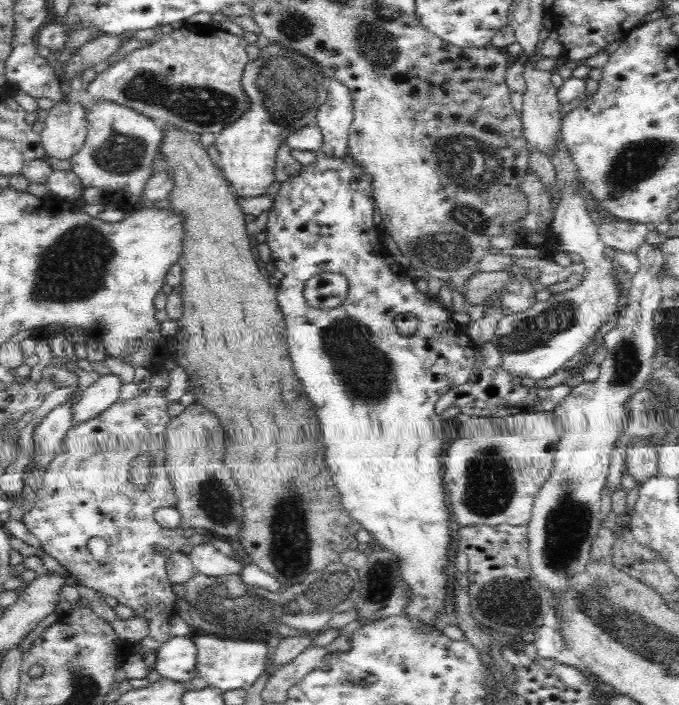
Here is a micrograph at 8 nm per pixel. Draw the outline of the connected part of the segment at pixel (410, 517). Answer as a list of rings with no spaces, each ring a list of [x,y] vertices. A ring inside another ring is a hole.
[[[316,153],[314,162],[302,165],[300,172],[296,176],[290,176],[281,182],[280,189],[273,194],[272,202],[268,210],[268,219],[265,225],[266,244],[270,249],[270,262],[276,269],[280,270],[284,277],[277,286],[277,299],[284,320],[286,322],[286,344],[290,348],[290,360],[296,368],[296,376],[300,378],[304,386],[304,394],[312,400],[316,406],[316,416],[320,420],[322,428],[322,444],[326,446],[326,464],[330,468],[330,475],[337,492],[341,495],[341,502],[348,510],[350,516],[356,520],[365,531],[372,532],[376,542],[384,549],[394,553],[396,558],[400,557],[402,563],[402,577],[413,591],[413,600],[406,606],[406,616],[413,624],[434,624],[432,614],[440,612],[442,600],[446,598],[446,576],[444,576],[444,566],[448,560],[448,544],[450,544],[450,534],[448,534],[448,510],[444,504],[446,498],[444,480],[442,480],[443,460],[442,447],[444,446],[442,433],[441,415],[436,413],[436,402],[440,400],[449,390],[459,387],[470,380],[473,365],[476,364],[476,351],[473,349],[476,344],[465,332],[464,319],[457,318],[449,313],[447,309],[436,299],[432,299],[428,294],[416,288],[415,278],[409,277],[408,270],[400,267],[397,260],[389,254],[383,241],[383,229],[376,225],[374,217],[376,201],[373,198],[371,176],[353,160],[352,155],[346,154],[339,157],[332,157],[326,153]],[[317,272],[340,273],[348,279],[349,292],[346,300],[338,308],[330,308],[326,311],[314,311],[304,300],[301,290],[305,280]],[[400,313],[414,314],[420,320],[417,331],[411,336],[402,336],[396,331],[392,323],[394,316]]]

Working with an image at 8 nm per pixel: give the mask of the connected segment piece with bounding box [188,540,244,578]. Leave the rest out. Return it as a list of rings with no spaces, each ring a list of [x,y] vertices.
[[[210,540],[193,546],[188,555],[199,574],[212,578],[236,574],[244,566],[240,556],[229,559]]]

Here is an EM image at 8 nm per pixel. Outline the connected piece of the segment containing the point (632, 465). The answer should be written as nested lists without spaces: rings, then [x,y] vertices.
[[[639,439],[624,448],[626,452],[626,470],[630,470],[637,482],[644,483],[656,475],[657,461],[655,452],[646,444],[646,439]]]

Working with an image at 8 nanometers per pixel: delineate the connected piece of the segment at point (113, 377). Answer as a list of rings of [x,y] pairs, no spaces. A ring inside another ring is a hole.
[[[113,373],[100,375],[94,383],[85,388],[78,402],[72,406],[74,425],[99,415],[104,409],[114,404],[121,398],[122,386],[120,376]]]

